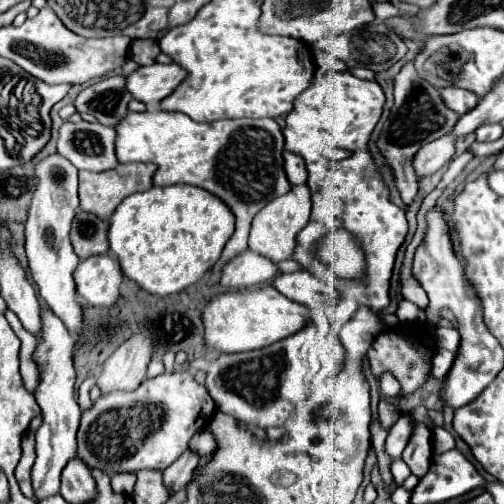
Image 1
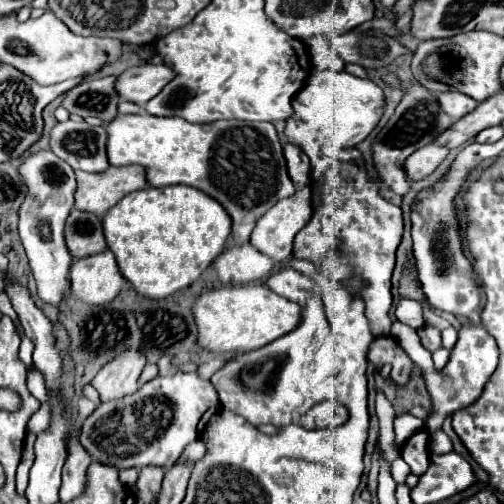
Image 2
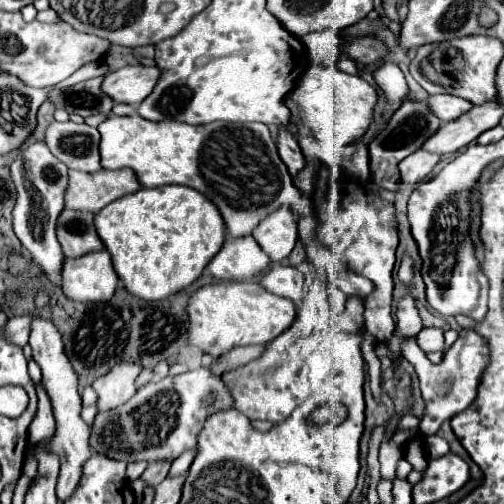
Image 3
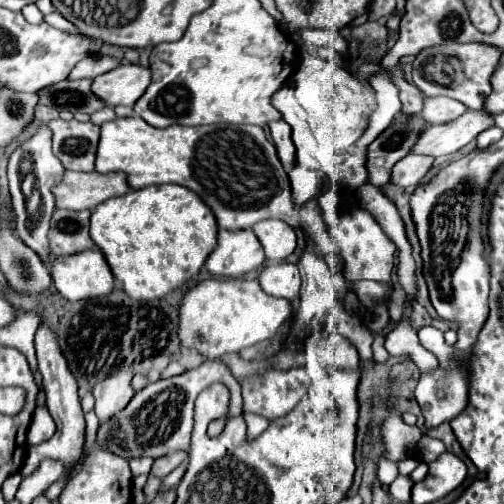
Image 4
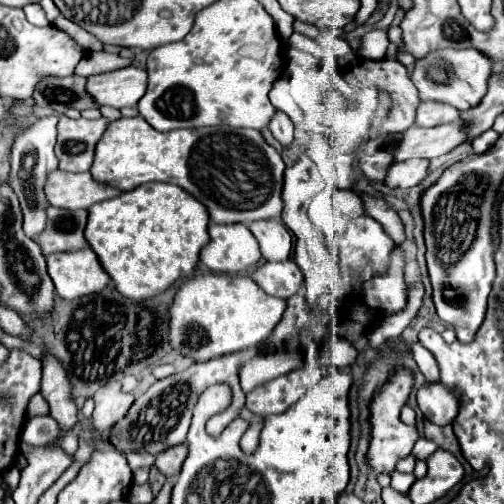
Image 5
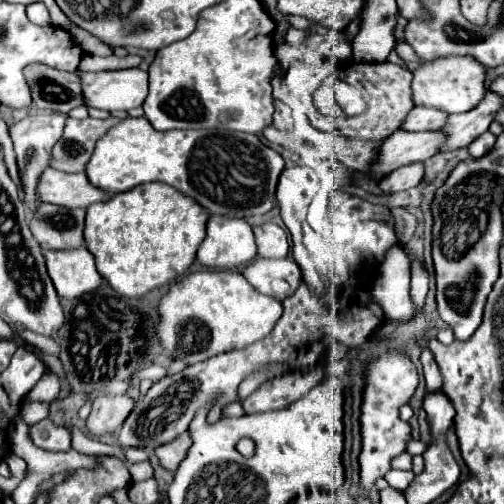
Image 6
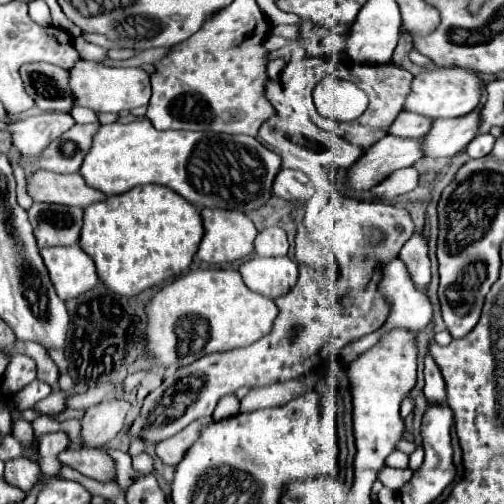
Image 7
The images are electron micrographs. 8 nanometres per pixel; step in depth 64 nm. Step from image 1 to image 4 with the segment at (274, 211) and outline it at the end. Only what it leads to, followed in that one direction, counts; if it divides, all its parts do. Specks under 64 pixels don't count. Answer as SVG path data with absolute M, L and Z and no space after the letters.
M268 218L258 222L252 230L270 262L282 262L296 248L296 234L292 226L288 226L284 220Z

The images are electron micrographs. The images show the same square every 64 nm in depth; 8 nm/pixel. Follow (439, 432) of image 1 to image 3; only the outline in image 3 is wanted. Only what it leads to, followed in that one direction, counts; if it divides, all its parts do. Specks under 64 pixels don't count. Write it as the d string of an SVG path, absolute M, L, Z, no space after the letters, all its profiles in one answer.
M426 436L424 444L426 444L428 458L440 458L440 456L444 456L444 454L450 452L448 442L444 438L440 438L440 436Z

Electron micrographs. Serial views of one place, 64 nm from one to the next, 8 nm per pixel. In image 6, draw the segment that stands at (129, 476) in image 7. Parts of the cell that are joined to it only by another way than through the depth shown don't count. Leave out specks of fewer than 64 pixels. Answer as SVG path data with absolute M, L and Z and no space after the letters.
M72 426L72 434L74 434L72 446L74 446L74 450L78 450L78 452L84 452L84 454L90 454L90 456L112 454L112 456L116 456L116 458L124 458L124 456L118 452L116 446L104 444L104 442L94 440L94 438L88 438L88 436L84 436L84 434L82 434L78 428L74 428L74 426Z

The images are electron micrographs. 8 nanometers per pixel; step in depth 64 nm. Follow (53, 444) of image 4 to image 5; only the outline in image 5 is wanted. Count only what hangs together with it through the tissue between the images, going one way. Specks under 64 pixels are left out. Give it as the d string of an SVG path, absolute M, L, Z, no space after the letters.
M46 358L42 364L42 396L50 404L50 416L62 432L78 426L78 406L72 398L72 382L58 358Z

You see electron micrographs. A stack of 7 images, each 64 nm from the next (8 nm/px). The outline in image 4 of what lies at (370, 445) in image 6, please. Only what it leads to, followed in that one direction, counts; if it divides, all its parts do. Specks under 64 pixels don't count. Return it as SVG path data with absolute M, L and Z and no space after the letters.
M390 414L386 418L382 434L384 434L384 454L396 462L410 458L416 450L418 440L422 438L418 426L404 424L398 414Z

